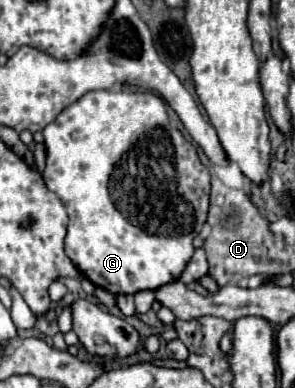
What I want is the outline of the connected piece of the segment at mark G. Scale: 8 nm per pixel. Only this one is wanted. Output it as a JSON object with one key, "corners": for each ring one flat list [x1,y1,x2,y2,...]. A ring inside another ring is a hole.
{"corners":[[89,91,83,99,75,101,71,107,63,109,55,123,47,125,45,131,45,147,47,147,47,165,43,169,45,185,61,199,69,215,69,227,65,237,65,253,75,263,75,267,97,287,107,289,109,293,137,293,143,289,159,289,171,281,177,281,183,273,187,261,193,255,193,239,199,235,209,209,209,171,199,161,195,147,181,135,181,131,169,125,165,101,153,93,131,93,131,91]]}

